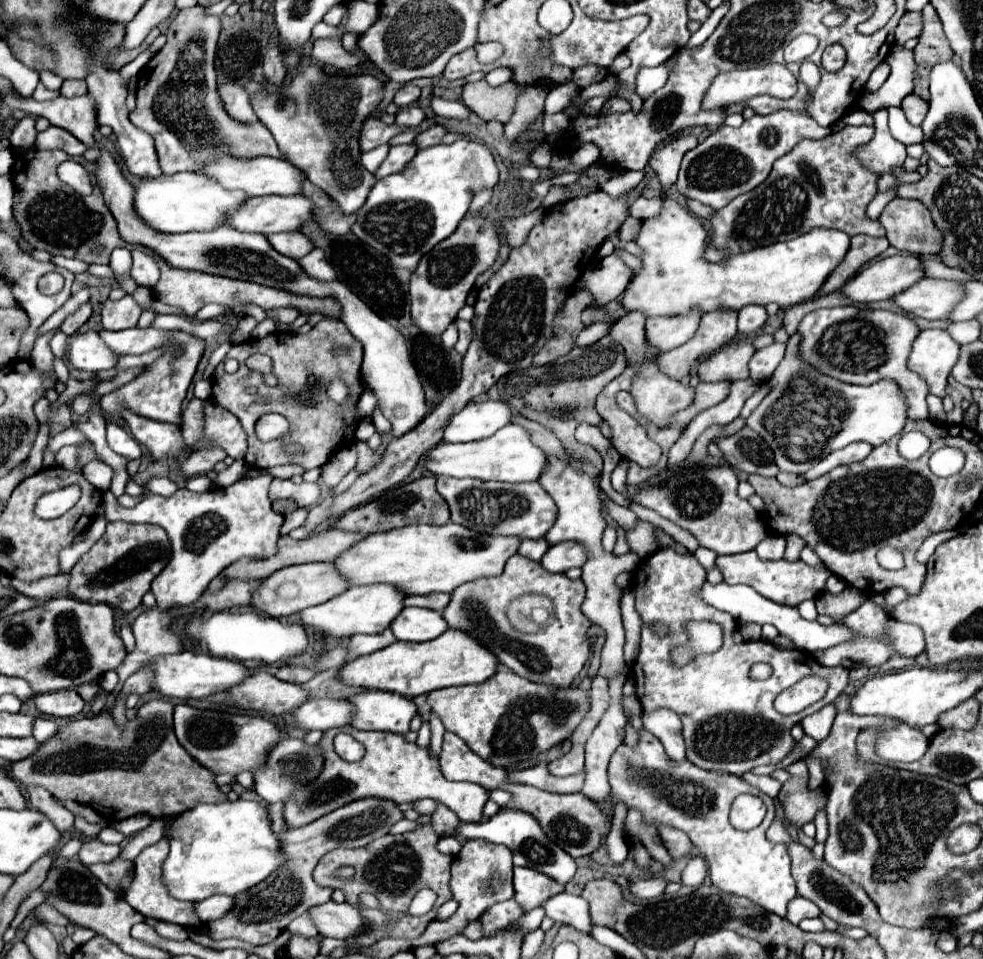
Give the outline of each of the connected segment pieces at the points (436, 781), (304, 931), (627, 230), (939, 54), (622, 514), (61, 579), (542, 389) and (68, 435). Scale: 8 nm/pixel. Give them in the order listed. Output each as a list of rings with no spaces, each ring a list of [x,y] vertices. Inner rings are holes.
[[[345,727],[337,729],[327,729],[317,743],[321,757],[323,757],[323,769],[321,773],[305,783],[299,785],[293,793],[291,799],[285,803],[285,823],[289,829],[297,829],[307,825],[309,821],[315,821],[347,803],[359,801],[359,799],[385,799],[393,803],[411,803],[415,799],[431,797],[437,801],[443,801],[461,821],[467,823],[477,823],[483,817],[483,805],[487,801],[487,789],[471,783],[455,783],[447,781],[441,771],[439,763],[429,757],[429,749],[421,749],[415,743],[409,743],[405,735],[391,733],[391,731],[355,731]],[[337,733],[349,733],[353,735],[359,743],[365,745],[365,757],[355,763],[343,761],[335,749],[333,749],[333,737]]]
[[[303,913],[301,917],[297,917],[285,931],[289,931],[291,935],[301,935],[305,939],[315,937],[315,933],[317,933],[317,929],[311,925],[311,919],[307,917],[307,913]]]
[[[627,217],[627,221],[625,221],[625,223],[621,225],[621,229],[619,229],[619,237],[621,237],[623,241],[635,241],[635,237],[639,235],[639,225],[641,225],[639,219]]]
[[[925,5],[925,9],[923,9],[923,29],[921,29],[919,43],[913,49],[913,53],[915,53],[915,63],[917,63],[915,95],[929,101],[931,69],[941,61],[955,59],[955,53],[949,47],[949,41],[941,27],[941,19],[937,17],[937,11],[933,9],[933,5]]]
[[[601,491],[601,499],[603,499],[603,503],[605,503],[605,507],[607,507],[607,513],[617,521],[617,525],[619,527],[623,527],[623,529],[635,529],[635,525],[637,525],[637,515],[629,509],[629,507],[621,507],[621,505],[617,505],[617,503],[613,503],[603,491]]]
[[[67,573],[65,575],[51,575],[51,577],[41,577],[37,581],[21,581],[21,579],[11,579],[11,587],[23,595],[29,595],[33,599],[49,599],[55,595],[65,593],[67,587]]]
[[[603,337],[601,341],[597,341],[587,349],[571,349],[567,355],[559,357],[549,365],[543,367],[531,365],[527,369],[517,369],[515,373],[501,377],[497,387],[501,399],[509,403],[515,411],[525,415],[527,419],[545,425],[549,431],[557,435],[557,439],[563,443],[565,449],[571,449],[577,457],[585,457],[601,469],[603,461],[599,453],[591,445],[577,443],[573,433],[581,421],[591,425],[599,425],[603,421],[595,411],[595,397],[611,379],[623,373],[625,367],[627,363],[625,363],[623,347],[619,347],[619,343],[611,341],[609,337]]]
[[[74,427],[65,429],[52,437],[48,442],[48,449],[56,453],[64,446],[76,445],[87,441],[86,437]]]

